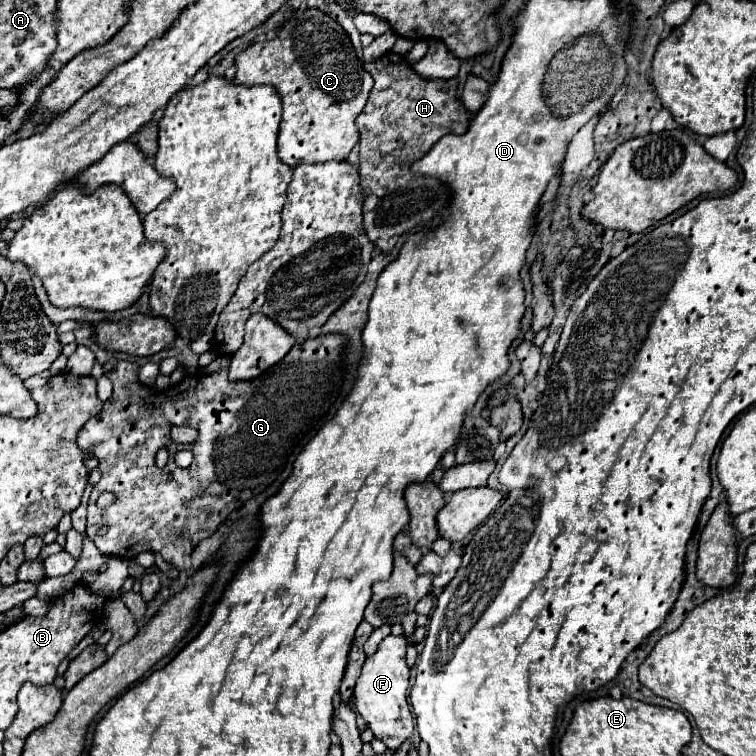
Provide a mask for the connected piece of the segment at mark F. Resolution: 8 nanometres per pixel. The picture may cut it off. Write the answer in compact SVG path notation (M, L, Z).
M388 635L380 649L366 659L362 675L354 687L354 707L356 713L364 719L366 727L380 739L388 749L398 749L412 733L412 715L408 709L406 693L410 685L410 667L406 663L406 639L404 635Z

